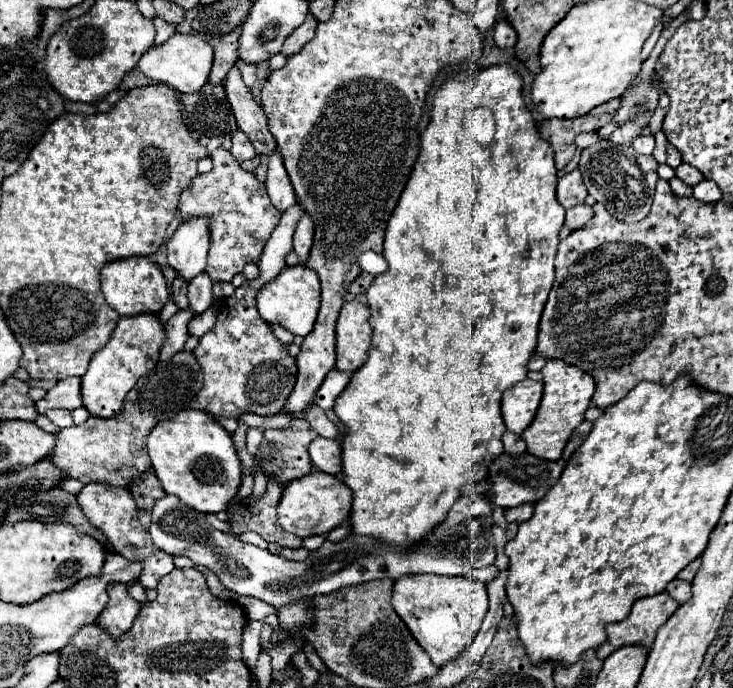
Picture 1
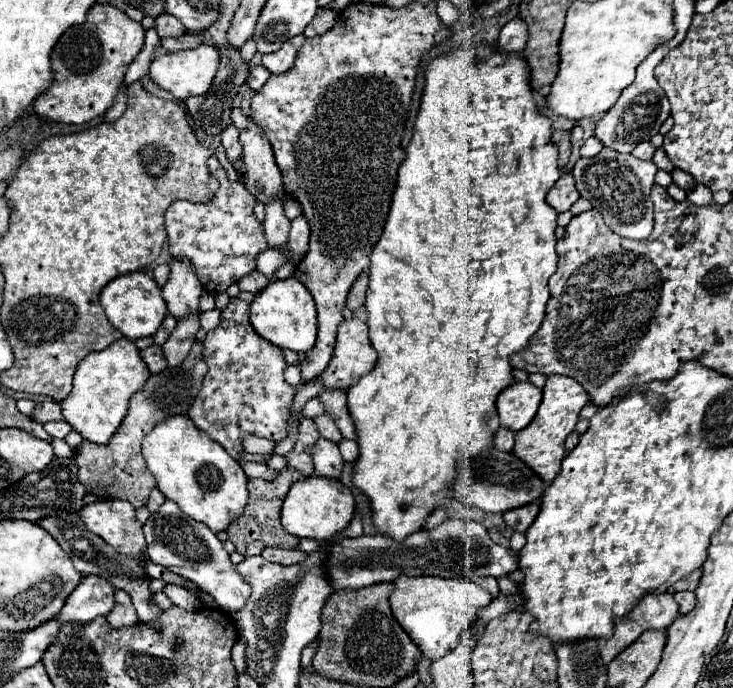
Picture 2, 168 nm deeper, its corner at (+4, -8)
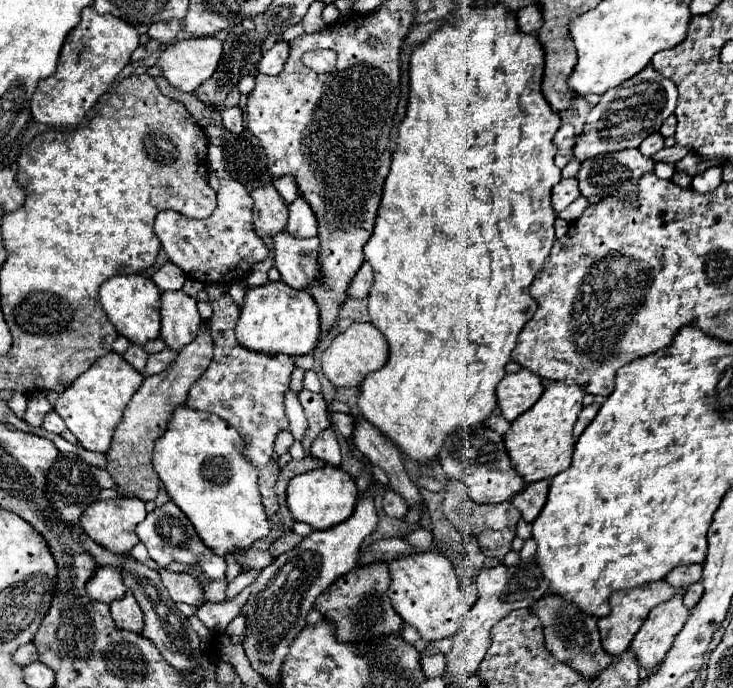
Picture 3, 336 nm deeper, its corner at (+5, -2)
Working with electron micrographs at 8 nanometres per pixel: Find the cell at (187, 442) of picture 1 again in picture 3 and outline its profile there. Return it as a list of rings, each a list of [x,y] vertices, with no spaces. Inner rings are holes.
[[[179,406],[169,418],[169,426],[161,438],[157,438],[153,448],[153,468],[159,474],[167,494],[171,500],[187,514],[193,522],[199,538],[215,552],[215,554],[229,554],[235,548],[249,548],[255,540],[265,538],[269,534],[269,522],[265,508],[261,504],[261,494],[257,488],[257,470],[251,466],[239,452],[241,436],[233,426],[229,426],[219,416],[197,412],[187,406]]]

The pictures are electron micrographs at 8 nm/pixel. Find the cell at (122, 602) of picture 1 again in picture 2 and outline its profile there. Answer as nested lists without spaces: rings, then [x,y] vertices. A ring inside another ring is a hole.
[[[116,590],[116,606],[114,610],[106,616],[106,620],[110,622],[112,628],[122,628],[122,626],[132,626],[138,624],[138,616],[136,610],[132,606],[132,600],[126,592]]]

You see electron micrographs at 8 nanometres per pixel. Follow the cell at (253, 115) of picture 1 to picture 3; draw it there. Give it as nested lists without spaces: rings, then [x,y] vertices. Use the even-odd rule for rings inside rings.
[[[263,182],[255,190],[251,190],[251,198],[255,200],[255,206],[253,206],[253,224],[255,224],[255,230],[257,230],[257,234],[261,238],[273,236],[273,234],[285,230],[285,226],[287,226],[287,204],[279,198],[277,188],[273,186],[273,182]]]

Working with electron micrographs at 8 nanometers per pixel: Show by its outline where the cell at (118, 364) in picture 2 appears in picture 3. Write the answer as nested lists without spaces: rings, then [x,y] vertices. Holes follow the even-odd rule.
[[[109,352],[107,356],[97,358],[97,362],[93,362],[85,374],[81,374],[69,388],[65,388],[65,392],[61,392],[55,402],[55,412],[65,420],[67,428],[75,434],[85,450],[105,454],[109,450],[113,430],[121,422],[123,410],[131,396],[139,390],[141,382],[143,374],[133,370],[133,366],[125,362],[123,354]]]

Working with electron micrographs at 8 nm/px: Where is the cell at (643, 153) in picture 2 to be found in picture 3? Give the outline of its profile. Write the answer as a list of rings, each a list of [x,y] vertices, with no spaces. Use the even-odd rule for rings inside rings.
[[[655,132],[655,134],[649,134],[643,142],[641,142],[641,146],[639,146],[639,152],[643,154],[643,156],[653,156],[657,150],[661,150],[663,148],[663,136],[659,134],[659,132]]]

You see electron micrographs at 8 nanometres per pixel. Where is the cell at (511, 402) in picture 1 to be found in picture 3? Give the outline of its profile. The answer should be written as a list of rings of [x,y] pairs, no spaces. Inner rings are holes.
[[[529,370],[507,374],[497,386],[497,404],[503,416],[513,422],[517,416],[527,412],[543,394],[541,378]]]

